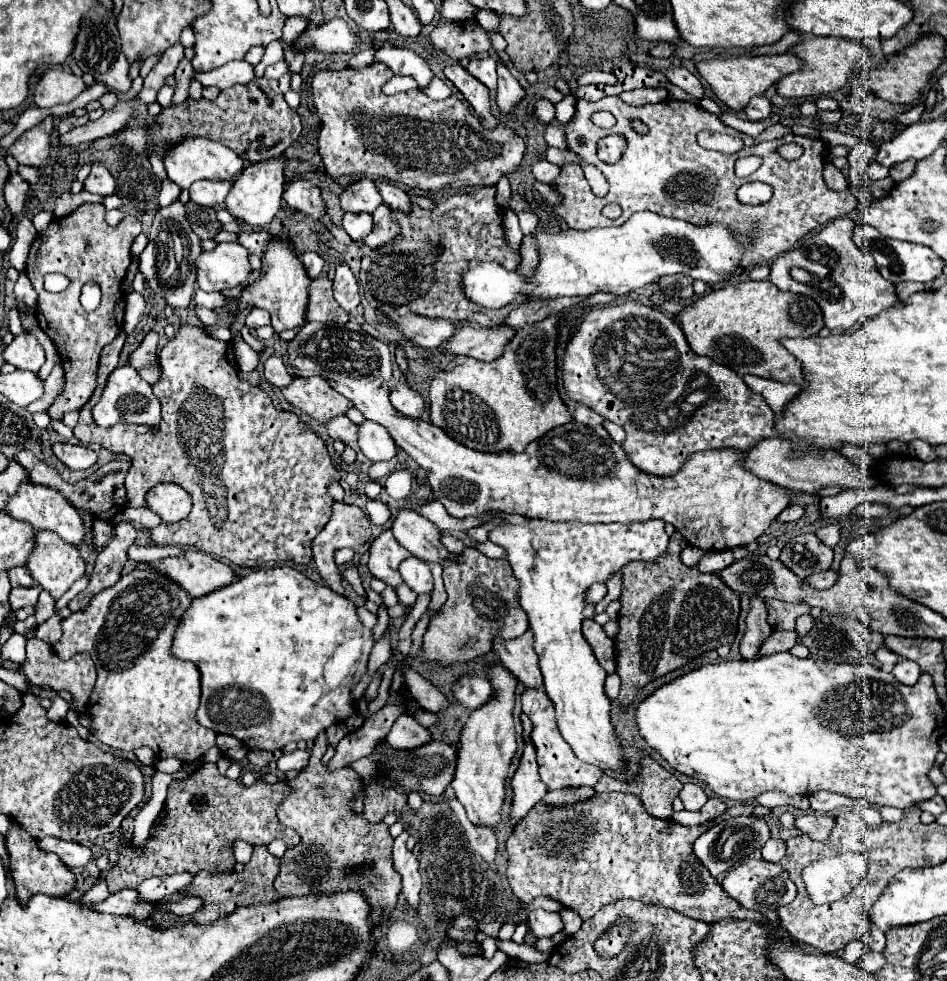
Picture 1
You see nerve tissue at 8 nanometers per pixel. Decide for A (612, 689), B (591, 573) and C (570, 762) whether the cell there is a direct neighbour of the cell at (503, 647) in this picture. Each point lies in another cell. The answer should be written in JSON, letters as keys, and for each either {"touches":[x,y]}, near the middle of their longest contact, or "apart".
{"A":"apart","B":{"touches":[537,656]},"C":{"touches":[534,688]}}

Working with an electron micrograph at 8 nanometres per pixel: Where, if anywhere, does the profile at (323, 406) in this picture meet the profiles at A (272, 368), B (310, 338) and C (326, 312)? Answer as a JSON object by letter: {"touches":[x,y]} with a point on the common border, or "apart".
{"A":{"touches":[288,384]},"B":{"touches":[329,384]},"C":"apart"}

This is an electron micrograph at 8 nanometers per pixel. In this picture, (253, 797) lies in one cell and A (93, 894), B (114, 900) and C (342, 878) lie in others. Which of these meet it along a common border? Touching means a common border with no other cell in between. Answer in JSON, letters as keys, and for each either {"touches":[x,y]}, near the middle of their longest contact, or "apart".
{"A":{"touches":[106,884]},"B":{"touches":[122,889]},"C":{"touches":[278,805]}}

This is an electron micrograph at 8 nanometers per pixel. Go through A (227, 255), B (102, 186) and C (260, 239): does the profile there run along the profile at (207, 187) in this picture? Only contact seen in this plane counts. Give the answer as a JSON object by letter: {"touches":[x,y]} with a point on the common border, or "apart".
{"A":"apart","B":"apart","C":"apart"}

